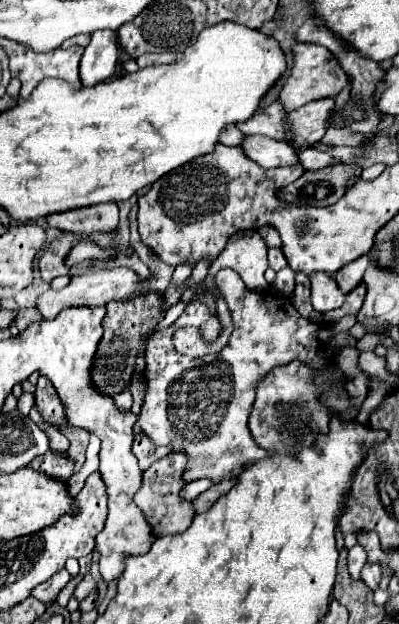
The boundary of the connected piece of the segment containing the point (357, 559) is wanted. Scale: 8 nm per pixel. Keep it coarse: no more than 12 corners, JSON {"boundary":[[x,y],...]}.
{"boundary":[[357,544],[349,550],[347,568],[353,580],[367,562],[365,550]]}

